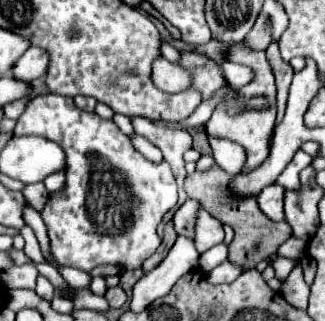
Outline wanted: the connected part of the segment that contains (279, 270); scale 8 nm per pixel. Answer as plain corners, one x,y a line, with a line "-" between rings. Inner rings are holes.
275,256
275,260
273,260
271,266
275,268
275,276
277,276
279,280
285,280
285,278
291,274
291,270
297,266
297,260
293,260
293,258
283,258
283,256

